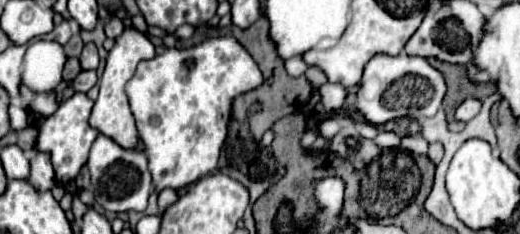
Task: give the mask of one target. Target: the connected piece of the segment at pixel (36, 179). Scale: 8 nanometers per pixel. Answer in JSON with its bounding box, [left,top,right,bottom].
[28,152,54,190]

